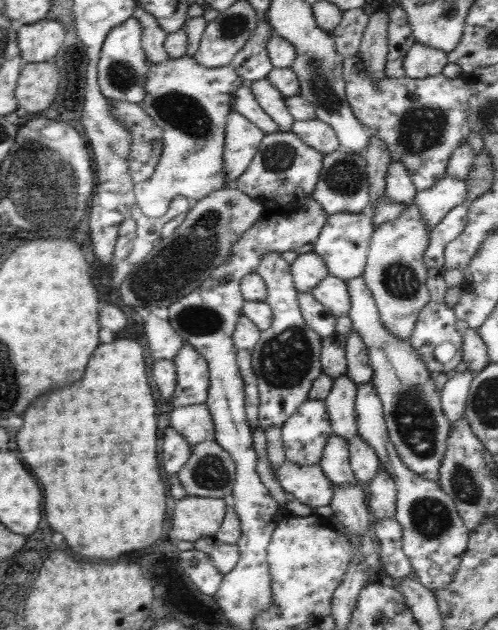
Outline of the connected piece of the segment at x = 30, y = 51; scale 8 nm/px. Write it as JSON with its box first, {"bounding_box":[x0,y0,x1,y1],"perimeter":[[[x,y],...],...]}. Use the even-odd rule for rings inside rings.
{"bounding_box":[17,19,65,63],"perimeter":[[[41,19],[30,25],[17,25],[17,44],[21,56],[30,63],[52,59],[65,39],[65,27],[58,21]]]}

